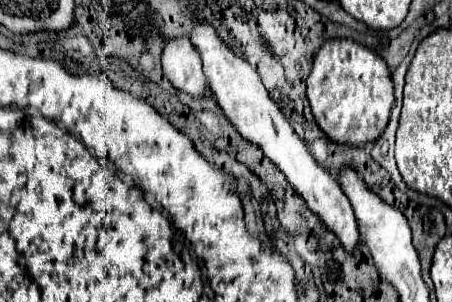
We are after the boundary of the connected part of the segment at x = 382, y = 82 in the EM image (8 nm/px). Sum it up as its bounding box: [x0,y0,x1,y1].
[305,39,395,145]

